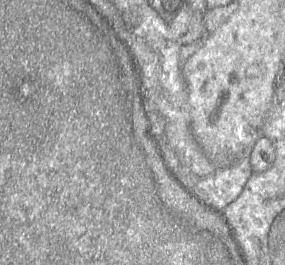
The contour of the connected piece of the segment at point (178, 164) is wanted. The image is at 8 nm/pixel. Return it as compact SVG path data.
M160 44L163 54L157 54L158 69L155 74L154 89L144 89L140 78L143 107L149 123L149 133L156 142L165 165L179 183L206 206L222 211L242 192L253 171L249 156L227 166L211 162L191 129L188 90L182 73L183 61L179 53L182 45Z

